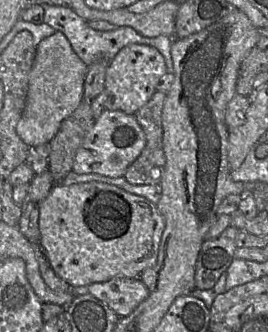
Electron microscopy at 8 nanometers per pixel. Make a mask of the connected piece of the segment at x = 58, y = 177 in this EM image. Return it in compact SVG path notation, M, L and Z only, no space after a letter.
M83 100L62 122L58 132L49 142L48 170L55 184L61 184L66 175L72 171L76 152L91 130L94 120L91 102Z

